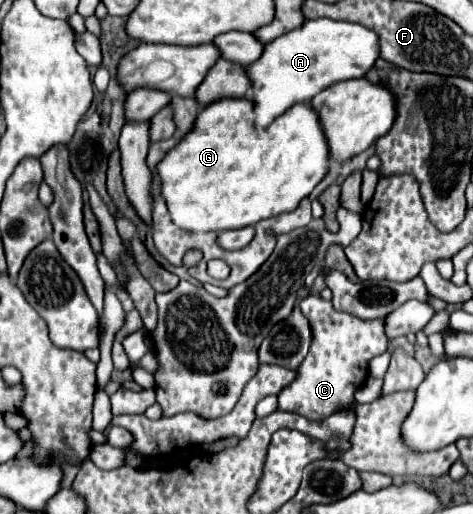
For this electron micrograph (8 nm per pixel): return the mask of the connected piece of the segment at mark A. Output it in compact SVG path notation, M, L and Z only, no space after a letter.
M331 18L305 20L299 28L267 42L261 60L255 60L245 68L245 74L251 80L249 100L253 102L253 126L269 126L287 108L311 100L335 82L363 78L377 60L377 52L379 44L373 30L367 30L355 22Z

